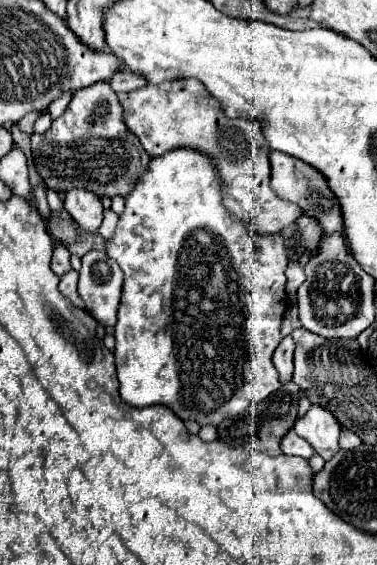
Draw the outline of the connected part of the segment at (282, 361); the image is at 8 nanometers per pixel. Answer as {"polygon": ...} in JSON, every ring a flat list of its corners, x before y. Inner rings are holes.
{"polygon":[[285,336,279,342,279,346,273,354,273,364,279,370,279,380,281,382,291,380,291,374,293,374,293,348,295,348,295,344,293,344,291,336]]}

